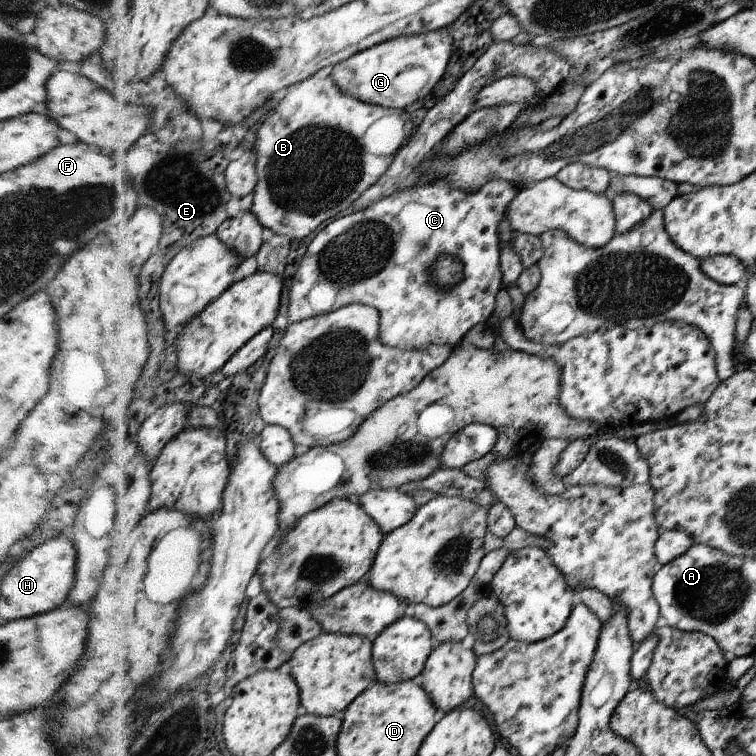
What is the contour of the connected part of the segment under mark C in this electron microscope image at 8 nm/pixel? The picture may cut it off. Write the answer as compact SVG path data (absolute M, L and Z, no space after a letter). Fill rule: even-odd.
M492 179L483 184L474 194L465 193L462 189L447 186L446 184L424 185L423 187L406 188L405 185L390 196L372 203L363 211L356 211L347 216L336 219L321 228L318 236L310 245L305 261L302 263L300 270L296 273L295 280L292 282L291 288L291 313L290 320L297 323L303 320L311 319L318 315L325 315L336 312L338 309L360 303L369 307L374 307L380 314L379 338L387 347L396 347L405 351L419 351L427 349L430 345L451 345L460 342L460 338L478 322L487 322L487 318L492 315L494 310L494 298L500 290L500 263L501 254L500 242L500 224L502 224L502 216L506 206L516 198L518 189L509 183L506 179ZM444 255L452 255L458 257L463 262L463 279L456 286L444 289L435 282L435 266L440 262L440 258Z

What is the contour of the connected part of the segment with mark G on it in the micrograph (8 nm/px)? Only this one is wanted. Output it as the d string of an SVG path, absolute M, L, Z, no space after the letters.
M444 30L402 35L355 54L336 65L331 74L343 88L344 94L373 105L406 108L426 96L436 82L442 80L449 65L450 52L452 40Z

